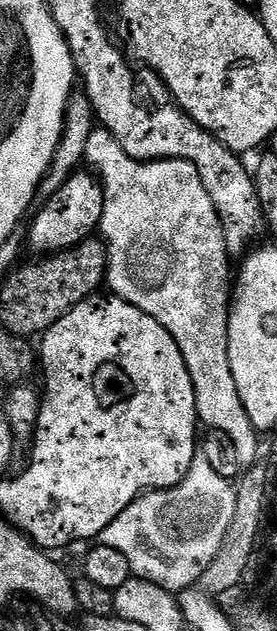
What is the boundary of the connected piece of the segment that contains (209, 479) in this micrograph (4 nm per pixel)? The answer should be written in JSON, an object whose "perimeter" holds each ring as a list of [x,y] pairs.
{"perimeter":[[[198,455],[178,485],[138,497],[95,541],[103,547],[123,551],[134,578],[152,581],[168,591],[188,590],[200,582],[209,561],[215,559],[227,527],[235,519],[236,498],[231,482],[216,473],[204,455]]]}

